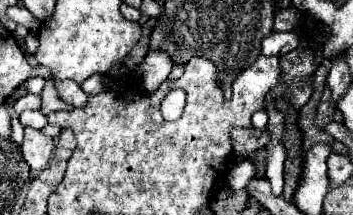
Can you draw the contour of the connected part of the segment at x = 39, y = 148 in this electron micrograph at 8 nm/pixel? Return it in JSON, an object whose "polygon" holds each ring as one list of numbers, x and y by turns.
{"polygon":[[25,127,25,141,21,145,21,151,23,151,23,157,25,161,29,163,31,171,43,171,53,155,53,149,55,149,55,143,51,137,35,137,35,129,31,127]]}

